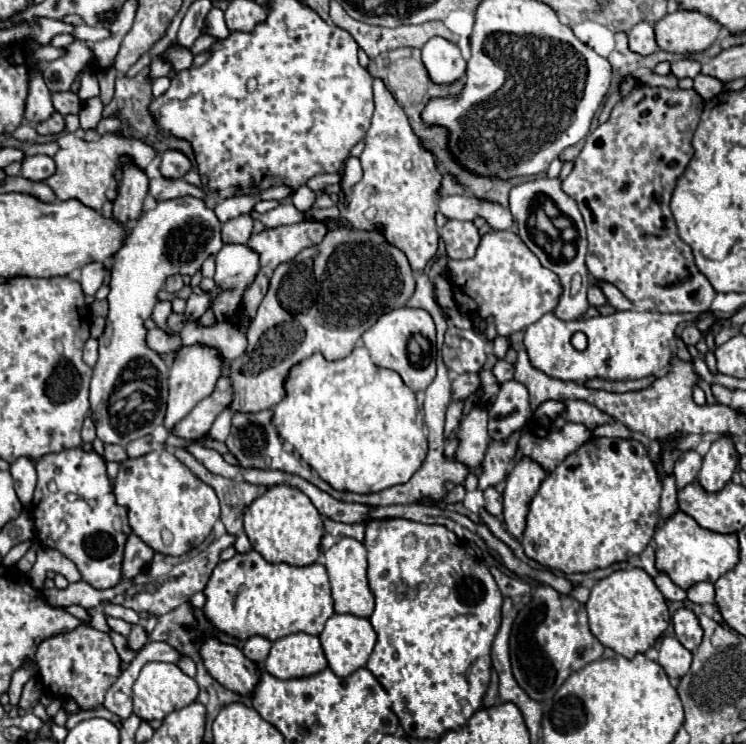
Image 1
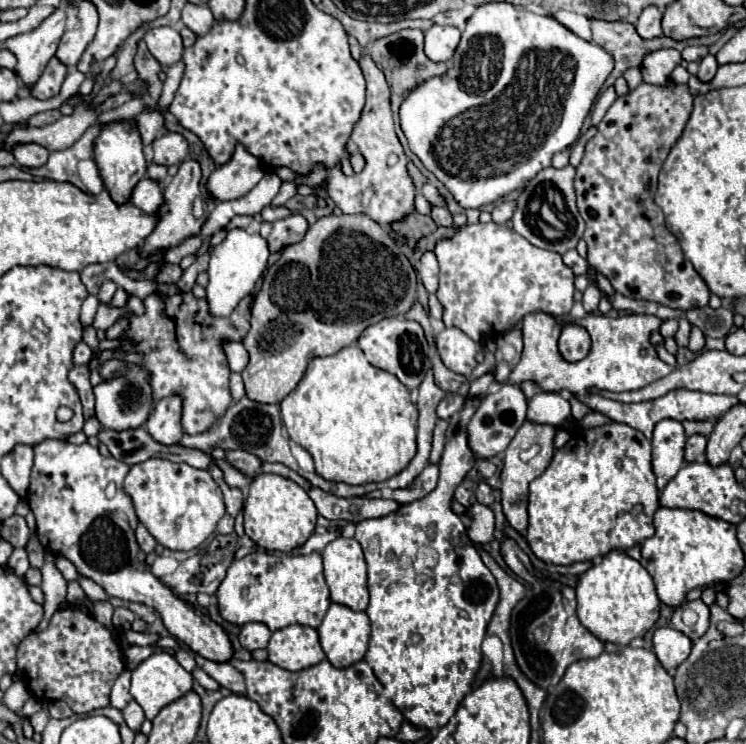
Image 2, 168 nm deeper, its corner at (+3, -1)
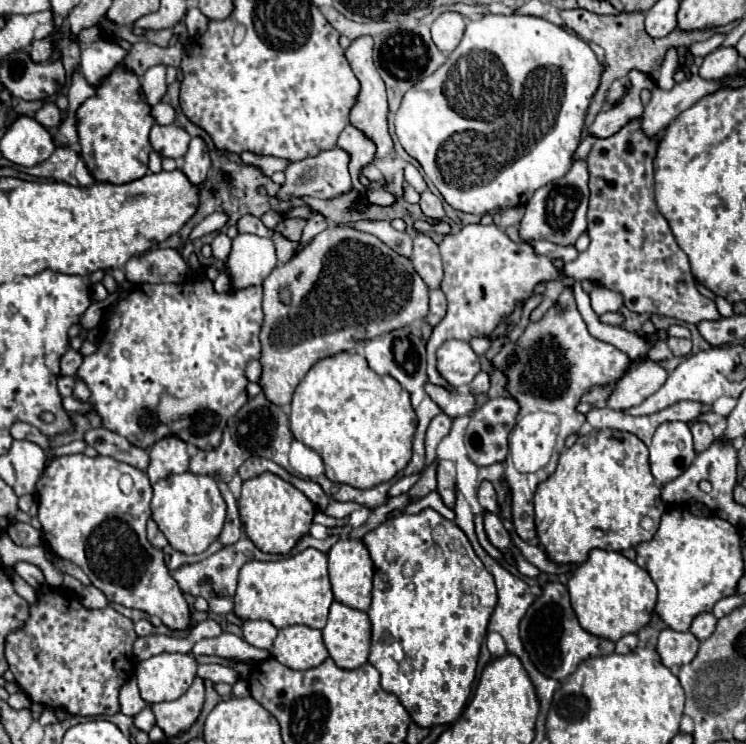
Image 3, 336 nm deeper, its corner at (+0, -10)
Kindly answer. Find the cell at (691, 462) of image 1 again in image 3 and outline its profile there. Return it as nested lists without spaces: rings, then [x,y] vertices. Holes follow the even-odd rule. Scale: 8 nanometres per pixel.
[[[694,423],[692,425],[692,435],[694,435],[694,449],[696,449],[696,453],[706,451],[714,443],[712,427],[706,425],[706,423]]]

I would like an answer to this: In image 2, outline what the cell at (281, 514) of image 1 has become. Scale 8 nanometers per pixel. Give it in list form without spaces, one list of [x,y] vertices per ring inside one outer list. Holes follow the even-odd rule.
[[[259,472],[251,480],[243,514],[245,514],[245,534],[261,548],[277,552],[291,552],[293,548],[301,546],[313,534],[317,522],[317,508],[309,498],[307,490],[303,490],[293,480],[265,472]]]

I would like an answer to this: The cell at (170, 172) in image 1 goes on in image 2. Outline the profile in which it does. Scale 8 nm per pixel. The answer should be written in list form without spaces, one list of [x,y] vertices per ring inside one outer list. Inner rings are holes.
[[[165,132],[153,140],[153,152],[157,164],[181,164],[187,158],[187,140],[177,132]]]

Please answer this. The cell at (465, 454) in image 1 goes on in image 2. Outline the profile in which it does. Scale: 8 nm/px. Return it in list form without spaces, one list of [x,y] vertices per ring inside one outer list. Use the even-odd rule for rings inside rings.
[[[467,404],[455,418],[459,434],[455,434],[443,450],[437,488],[425,498],[403,504],[399,510],[383,518],[359,522],[355,532],[355,540],[365,552],[371,592],[371,600],[365,610],[371,620],[371,640],[365,662],[373,668],[383,688],[391,692],[391,700],[401,710],[405,720],[417,728],[441,728],[455,716],[457,706],[471,690],[475,674],[481,666],[481,642],[499,602],[499,588],[493,574],[483,564],[479,552],[469,540],[467,526],[449,506],[455,488],[461,484],[463,476],[473,468],[475,462],[475,456],[467,446],[465,432],[473,412],[475,408]]]

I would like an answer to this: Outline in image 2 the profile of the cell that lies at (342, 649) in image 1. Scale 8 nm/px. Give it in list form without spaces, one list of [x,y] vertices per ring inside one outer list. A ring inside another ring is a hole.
[[[331,604],[317,628],[321,648],[335,668],[347,668],[363,660],[369,644],[369,618],[343,604]]]

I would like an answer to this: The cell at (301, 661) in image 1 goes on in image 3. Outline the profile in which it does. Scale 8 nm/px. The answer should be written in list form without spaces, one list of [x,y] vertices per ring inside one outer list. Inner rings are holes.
[[[292,625],[278,631],[270,653],[286,667],[294,671],[306,671],[322,665],[328,659],[328,651],[322,643],[322,633],[304,625]]]

